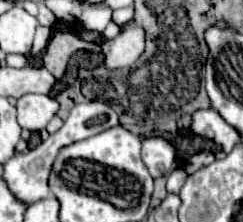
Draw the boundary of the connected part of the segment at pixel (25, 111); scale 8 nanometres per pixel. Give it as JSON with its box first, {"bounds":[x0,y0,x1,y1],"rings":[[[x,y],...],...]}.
{"bounds":[17,94,59,130],"rings":[[[27,94],[17,100],[17,122],[27,130],[43,130],[57,114],[59,104],[45,94]]]}

